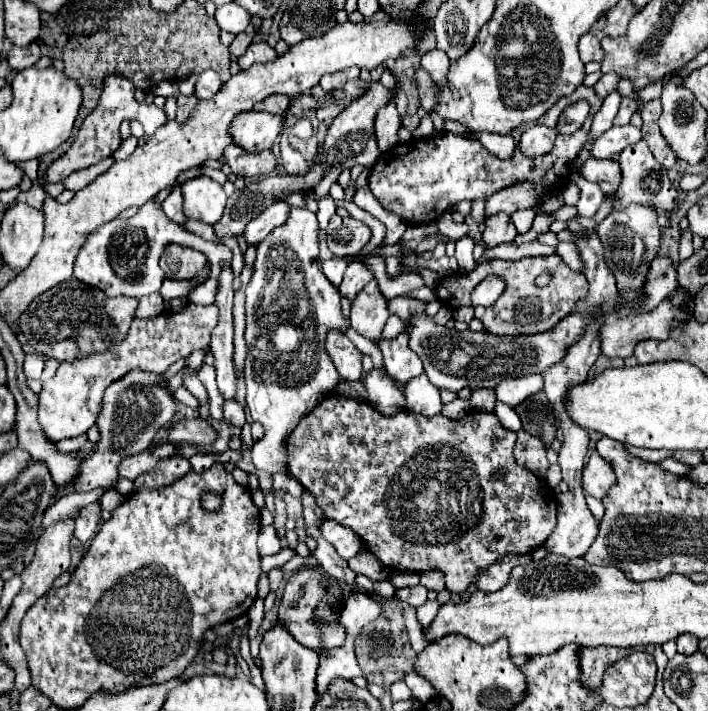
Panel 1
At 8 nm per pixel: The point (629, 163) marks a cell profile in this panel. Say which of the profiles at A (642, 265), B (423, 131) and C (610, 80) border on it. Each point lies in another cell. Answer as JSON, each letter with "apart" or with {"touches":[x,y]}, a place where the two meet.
{"A":{"touches":[636,204]},"B":"apart","C":"apart"}

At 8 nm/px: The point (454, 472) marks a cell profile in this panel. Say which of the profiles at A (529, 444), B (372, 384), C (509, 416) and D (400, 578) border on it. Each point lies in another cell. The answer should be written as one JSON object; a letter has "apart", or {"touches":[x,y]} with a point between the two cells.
{"A":{"touches":[522,465]},"B":{"touches":[381,412]},"C":{"touches":[502,424]},"D":{"touches":[406,570]}}

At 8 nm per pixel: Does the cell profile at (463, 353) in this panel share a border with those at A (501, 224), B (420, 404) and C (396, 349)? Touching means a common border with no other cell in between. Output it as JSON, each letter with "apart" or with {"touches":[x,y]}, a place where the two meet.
{"A":"apart","B":{"touches":[431,382]},"C":{"touches":[414,351]}}

